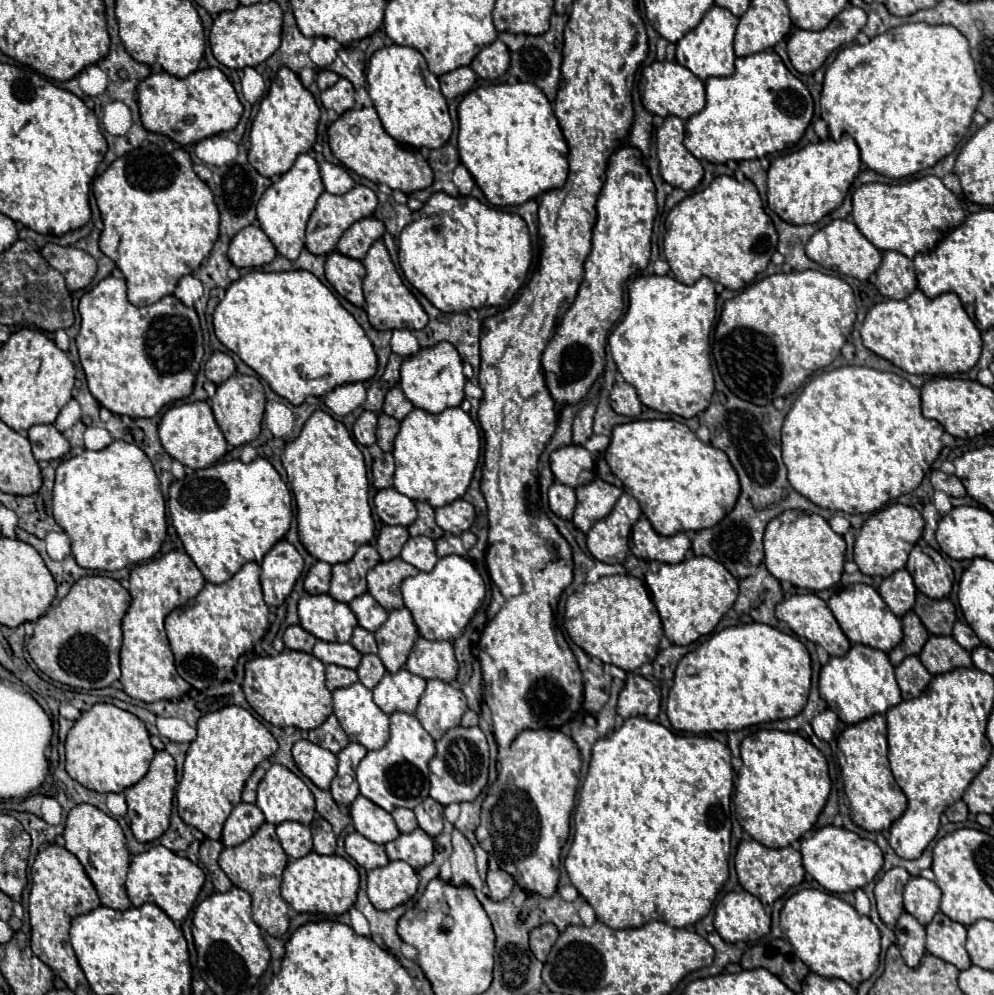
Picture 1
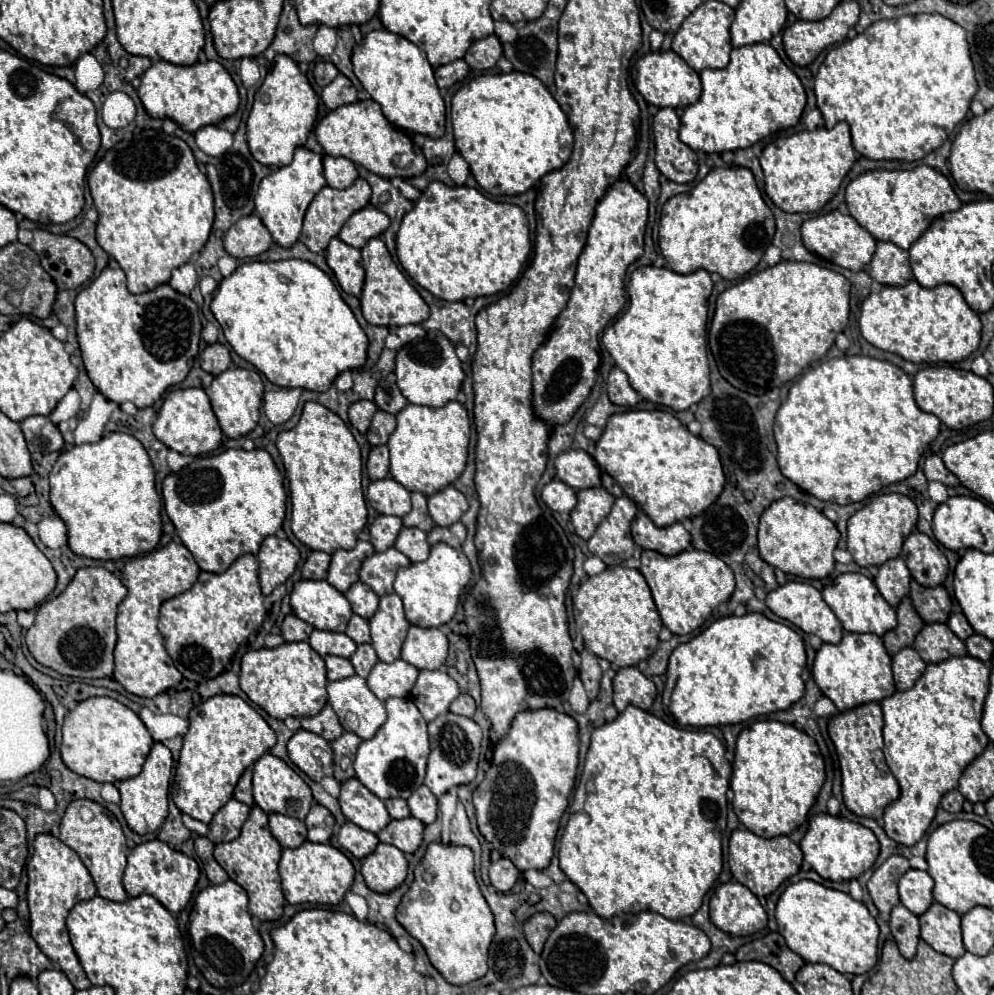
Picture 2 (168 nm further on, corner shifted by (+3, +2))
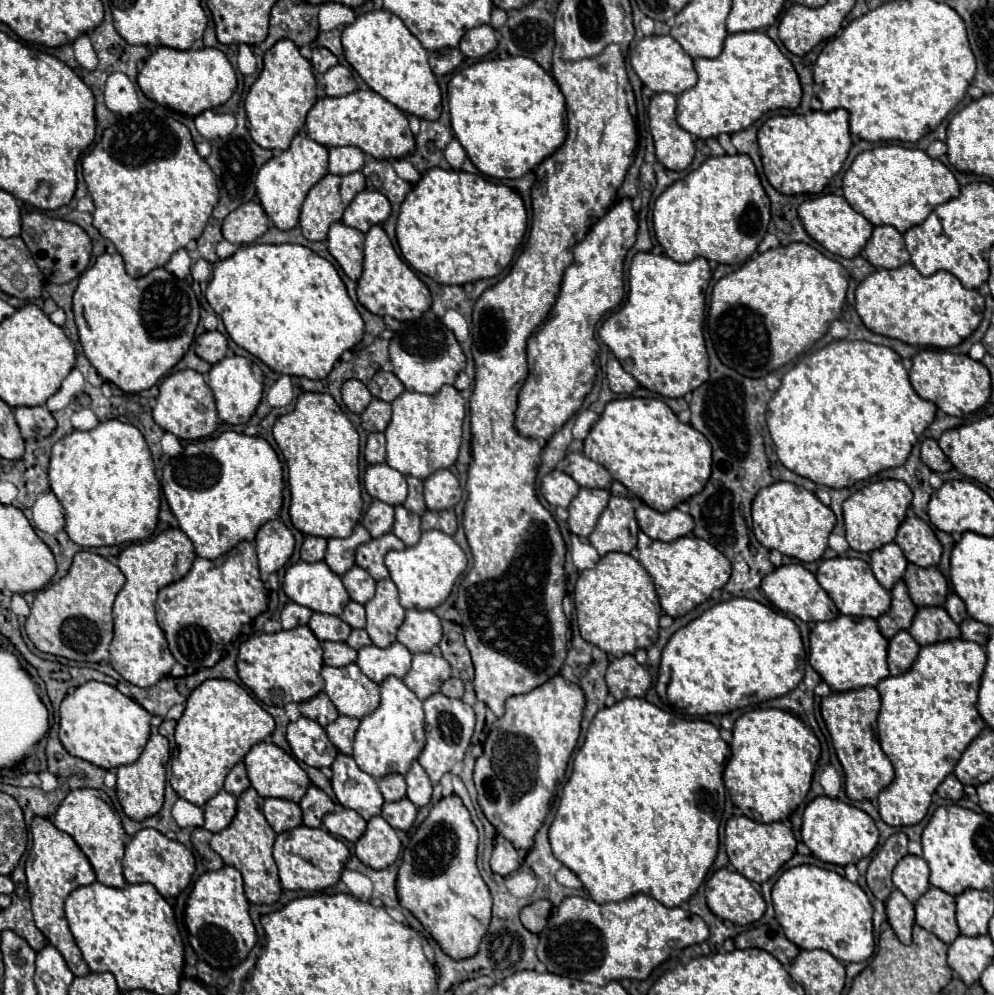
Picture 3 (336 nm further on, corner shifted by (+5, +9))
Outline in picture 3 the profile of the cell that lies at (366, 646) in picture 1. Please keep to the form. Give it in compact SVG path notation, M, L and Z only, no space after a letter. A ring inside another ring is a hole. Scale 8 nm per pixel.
M348 602L342 616L340 616L350 628L364 628L366 626L366 612L364 606L358 602Z

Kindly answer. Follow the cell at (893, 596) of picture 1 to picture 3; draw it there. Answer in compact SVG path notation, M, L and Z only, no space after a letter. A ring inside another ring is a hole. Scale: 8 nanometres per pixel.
M890 542L872 552L870 566L872 566L876 580L890 592L894 588L894 584L898 580L902 580L908 562L906 562L900 546L896 542Z

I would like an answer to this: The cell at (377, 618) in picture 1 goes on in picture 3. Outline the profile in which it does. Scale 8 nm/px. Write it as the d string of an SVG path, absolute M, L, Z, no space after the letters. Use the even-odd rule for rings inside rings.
M354 566L352 570L348 570L342 576L342 582L350 594L350 598L358 604L366 604L372 596L374 596L374 588L376 582L374 578L370 578L370 574L366 570L362 570L360 566Z

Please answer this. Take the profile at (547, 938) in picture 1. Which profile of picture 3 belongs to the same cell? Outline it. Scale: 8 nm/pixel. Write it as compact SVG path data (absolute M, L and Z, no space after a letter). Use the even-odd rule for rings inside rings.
M536 900L532 904L528 904L522 912L520 912L520 922L526 926L526 930L530 930L532 934L540 934L542 928L548 922L552 910L552 902L550 900Z

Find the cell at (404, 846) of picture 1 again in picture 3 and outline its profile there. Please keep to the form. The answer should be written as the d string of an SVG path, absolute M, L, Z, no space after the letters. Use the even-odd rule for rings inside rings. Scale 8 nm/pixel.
M402 798L400 802L384 804L382 818L386 822L390 822L390 826L394 826L396 830L408 832L416 820L416 812L418 812L418 808L408 798Z

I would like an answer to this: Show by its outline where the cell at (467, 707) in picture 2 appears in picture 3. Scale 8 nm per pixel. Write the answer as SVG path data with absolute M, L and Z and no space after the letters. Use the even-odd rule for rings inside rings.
M448 678L442 684L442 690L440 692L444 696L448 696L448 698L462 698L462 694L464 694L464 682L460 678Z

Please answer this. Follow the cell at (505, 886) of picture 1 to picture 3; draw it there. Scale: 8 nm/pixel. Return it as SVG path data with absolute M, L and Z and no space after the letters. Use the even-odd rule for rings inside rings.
M496 836L496 844L494 844L494 852L490 858L490 868L494 874L500 876L508 876L512 874L516 868L520 866L520 858L516 848L502 836Z

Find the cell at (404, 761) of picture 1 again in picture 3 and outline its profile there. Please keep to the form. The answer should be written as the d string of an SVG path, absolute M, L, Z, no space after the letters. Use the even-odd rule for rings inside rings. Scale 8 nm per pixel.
M394 676L386 678L380 684L380 694L382 694L380 706L360 722L360 728L354 738L354 752L352 752L356 764L376 780L388 774L406 774L412 762L418 760L422 746L426 744L424 710L416 694L408 690L404 682Z

